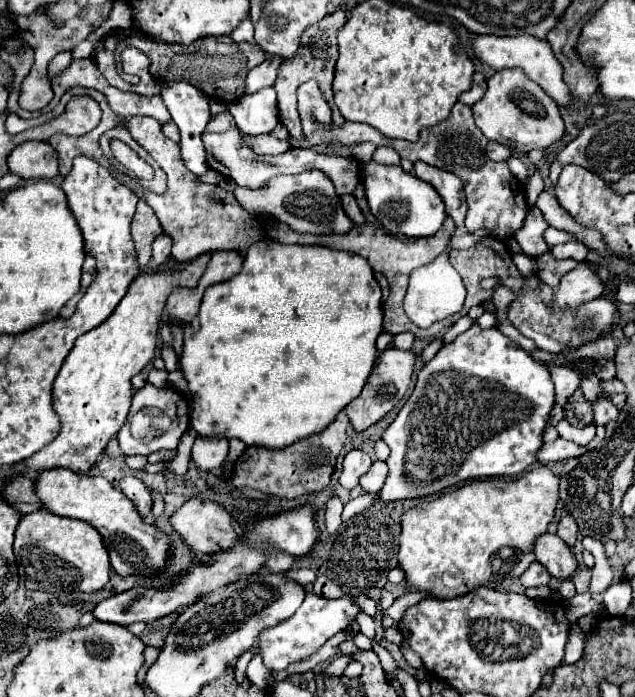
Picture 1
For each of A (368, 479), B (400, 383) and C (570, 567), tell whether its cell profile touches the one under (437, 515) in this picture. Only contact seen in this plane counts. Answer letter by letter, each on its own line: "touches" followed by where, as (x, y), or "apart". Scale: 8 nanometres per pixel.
A: apart
B: apart
C: touches (534, 545)

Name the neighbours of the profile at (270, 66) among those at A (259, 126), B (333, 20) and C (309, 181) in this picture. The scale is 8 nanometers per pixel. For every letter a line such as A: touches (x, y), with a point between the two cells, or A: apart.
A: touches (258, 89)
B: touches (277, 72)
C: apart

